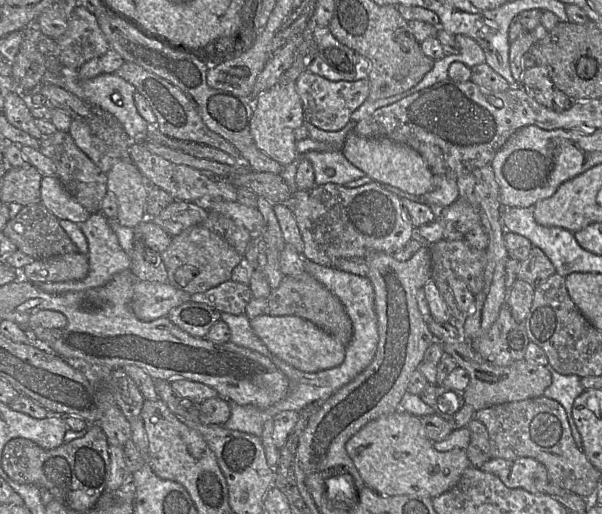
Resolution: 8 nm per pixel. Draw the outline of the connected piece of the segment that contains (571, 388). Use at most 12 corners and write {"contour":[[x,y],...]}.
{"contour":[[546,367],[552,384],[544,396],[564,407],[575,443],[583,441],[572,415],[575,399],[586,390],[581,377]]}

